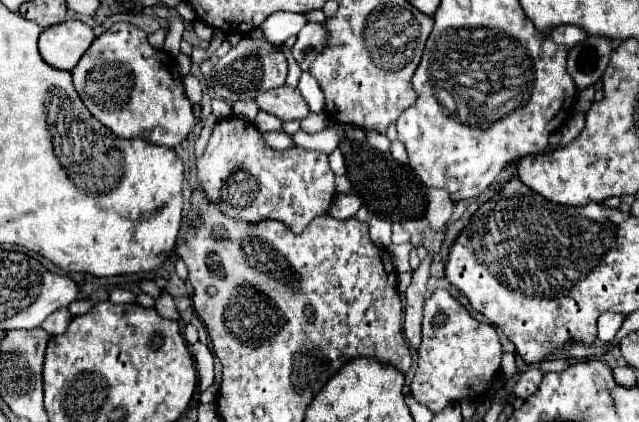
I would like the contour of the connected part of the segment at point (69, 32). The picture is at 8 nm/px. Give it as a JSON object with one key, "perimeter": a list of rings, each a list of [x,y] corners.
{"perimeter":[[[71,19],[47,27],[39,35],[39,53],[55,69],[71,71],[93,43],[95,33],[89,25]]]}

